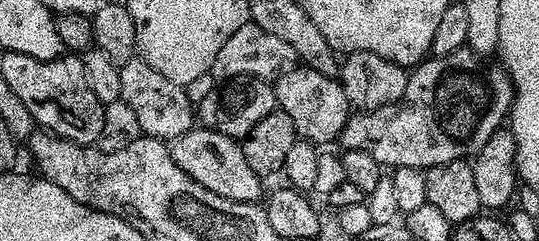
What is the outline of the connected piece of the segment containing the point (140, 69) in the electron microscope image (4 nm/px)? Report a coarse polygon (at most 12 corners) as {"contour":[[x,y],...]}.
{"contour":[[139,59],[120,66],[120,100],[143,136],[193,128],[185,86]]}

